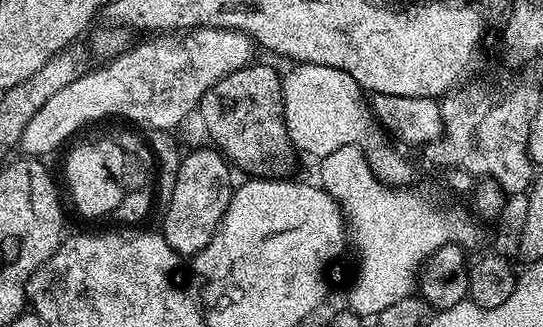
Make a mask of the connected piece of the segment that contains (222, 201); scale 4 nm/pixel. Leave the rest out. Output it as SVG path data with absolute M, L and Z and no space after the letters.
M200 145L192 150L188 156L185 154L181 158L174 197L171 198L168 211L162 215L164 240L181 257L194 257L206 249L206 245L210 245L214 233L220 228L234 190L233 168L219 150L208 145Z

